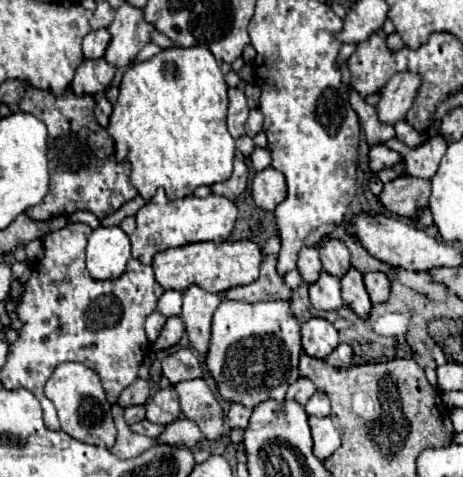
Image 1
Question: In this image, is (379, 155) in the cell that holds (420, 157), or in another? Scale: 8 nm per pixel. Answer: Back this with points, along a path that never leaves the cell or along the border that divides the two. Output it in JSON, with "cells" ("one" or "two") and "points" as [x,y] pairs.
{"cells":"two","points":[[385,144],[386,146],[389,146],[392,150],[398,151],[400,154],[402,154],[404,160]]}

